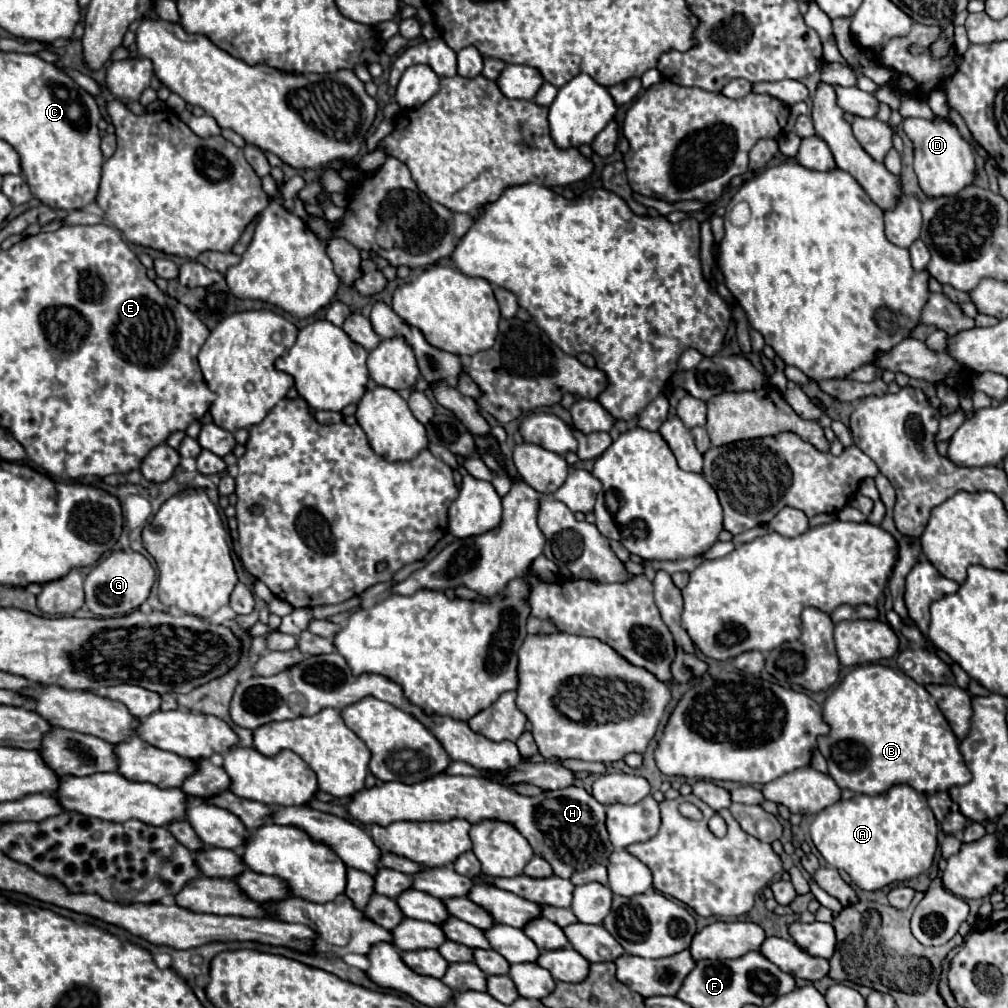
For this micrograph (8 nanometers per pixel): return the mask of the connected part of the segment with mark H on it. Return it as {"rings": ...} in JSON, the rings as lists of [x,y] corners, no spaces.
{"rings":[[[443,773],[413,785],[387,781],[371,789],[365,787],[355,793],[345,807],[361,825],[377,823],[383,827],[393,821],[451,821],[459,817],[469,823],[479,823],[495,817],[513,823],[529,841],[533,851],[553,867],[555,875],[565,879],[597,863],[607,865],[607,859],[613,853],[613,845],[605,829],[605,807],[577,785],[557,791],[543,791],[537,797],[525,797],[483,777],[453,777]]]}

